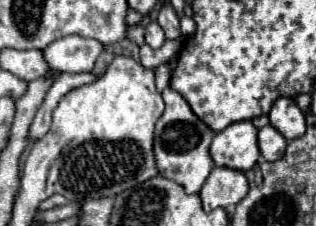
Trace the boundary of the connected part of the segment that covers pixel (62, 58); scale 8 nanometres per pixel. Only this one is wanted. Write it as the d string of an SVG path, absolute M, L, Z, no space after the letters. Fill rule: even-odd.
M65 36L49 44L43 54L49 66L57 72L91 72L103 50L105 46L95 38Z

